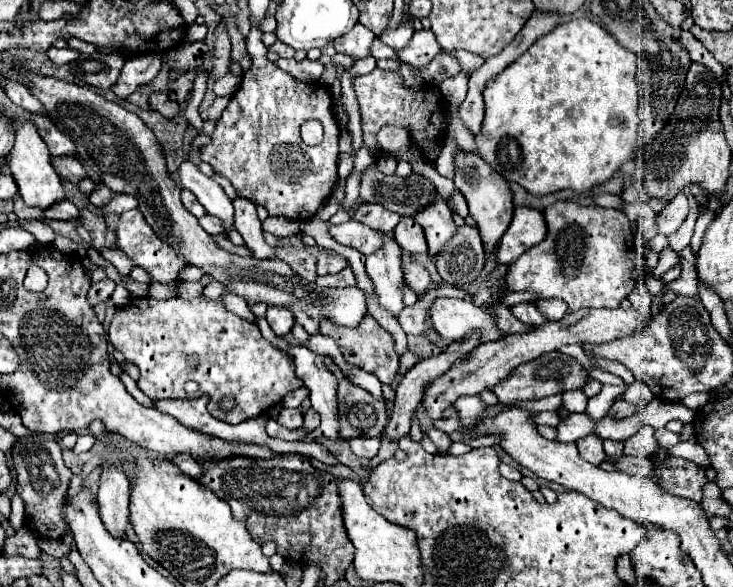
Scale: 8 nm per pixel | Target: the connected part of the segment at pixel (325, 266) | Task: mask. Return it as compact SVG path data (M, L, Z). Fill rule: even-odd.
M319 248L319 252L317 252L317 274L319 276L337 274L337 272L345 270L347 266L349 266L349 262L341 254L327 250L327 248Z

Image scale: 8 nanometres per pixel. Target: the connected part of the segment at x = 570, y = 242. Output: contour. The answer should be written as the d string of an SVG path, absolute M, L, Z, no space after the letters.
M559 200L553 206L543 210L547 222L547 236L543 242L525 252L519 260L509 264L509 272L505 278L505 286L509 292L533 292L537 300L559 298L569 306L569 312L577 312L581 308L617 308L621 300L625 300L637 286L639 268L633 262L636 257L633 234L629 226L629 218L621 210L599 208L599 206L581 206L569 200Z

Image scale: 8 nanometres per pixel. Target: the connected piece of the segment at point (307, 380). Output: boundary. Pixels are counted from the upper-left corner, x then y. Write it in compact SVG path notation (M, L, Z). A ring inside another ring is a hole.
M257 317L256 324L258 325L262 336L269 341L273 346L277 348L281 348L283 350L287 350L290 356L295 358L295 374L297 374L297 378L299 380L303 380L303 384L305 384L305 388L309 390L309 398L311 398L311 406L319 412L319 416L321 416L321 424L319 424L319 428L316 428L311 434L307 435L303 438L303 442L312 442L316 438L324 436L327 438L337 438L337 428L339 428L339 424L337 424L337 378L325 368L325 356L321 356L321 354L315 354L313 350L309 350L305 346L290 346L283 339L276 336L275 333L271 330L267 320L265 317Z

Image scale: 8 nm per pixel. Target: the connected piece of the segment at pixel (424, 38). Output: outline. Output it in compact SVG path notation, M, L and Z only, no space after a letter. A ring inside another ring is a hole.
M419 30L413 34L411 42L401 50L397 52L397 56L415 66L415 68L425 68L425 64L429 64L437 54L441 52L441 46L437 44L435 40L435 34L431 30Z

